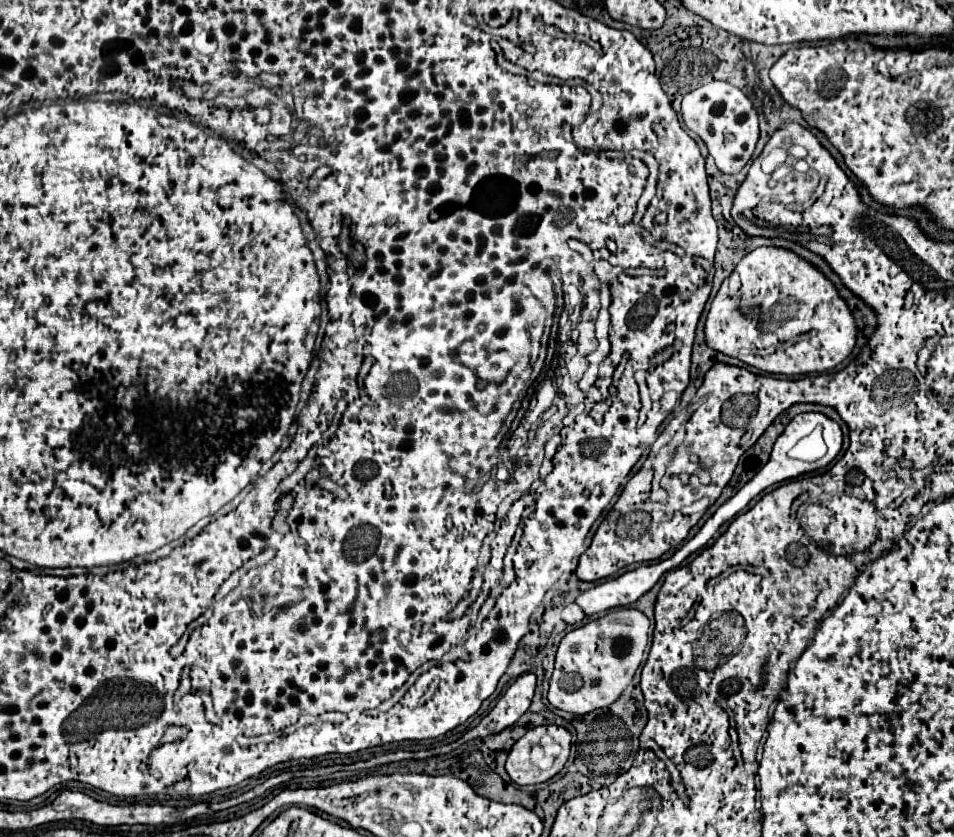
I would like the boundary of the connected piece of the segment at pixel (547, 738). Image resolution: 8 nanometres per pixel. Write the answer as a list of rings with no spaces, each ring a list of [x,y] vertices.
[[[545,725],[529,729],[513,747],[507,757],[507,773],[513,783],[517,785],[535,785],[549,781],[553,775],[557,775],[567,759],[569,759],[569,747],[571,747],[571,733],[557,725]]]

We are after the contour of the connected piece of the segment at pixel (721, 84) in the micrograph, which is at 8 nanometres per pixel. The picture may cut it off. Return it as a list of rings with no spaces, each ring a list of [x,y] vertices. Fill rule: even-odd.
[[[711,81],[685,95],[681,116],[687,128],[704,141],[719,171],[739,173],[747,165],[759,139],[759,117],[753,103],[739,87],[727,81]]]

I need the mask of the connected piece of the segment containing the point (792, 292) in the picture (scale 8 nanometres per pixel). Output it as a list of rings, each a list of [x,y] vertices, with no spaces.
[[[759,247],[737,263],[717,291],[705,321],[705,341],[713,351],[781,375],[833,369],[851,355],[855,339],[853,315],[831,281],[795,253],[777,247]]]

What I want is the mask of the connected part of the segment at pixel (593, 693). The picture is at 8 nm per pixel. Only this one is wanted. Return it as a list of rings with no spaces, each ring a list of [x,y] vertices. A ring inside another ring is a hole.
[[[615,609],[569,631],[557,649],[555,671],[549,681],[549,703],[561,711],[584,715],[609,707],[631,683],[647,649],[649,619],[639,609]]]

